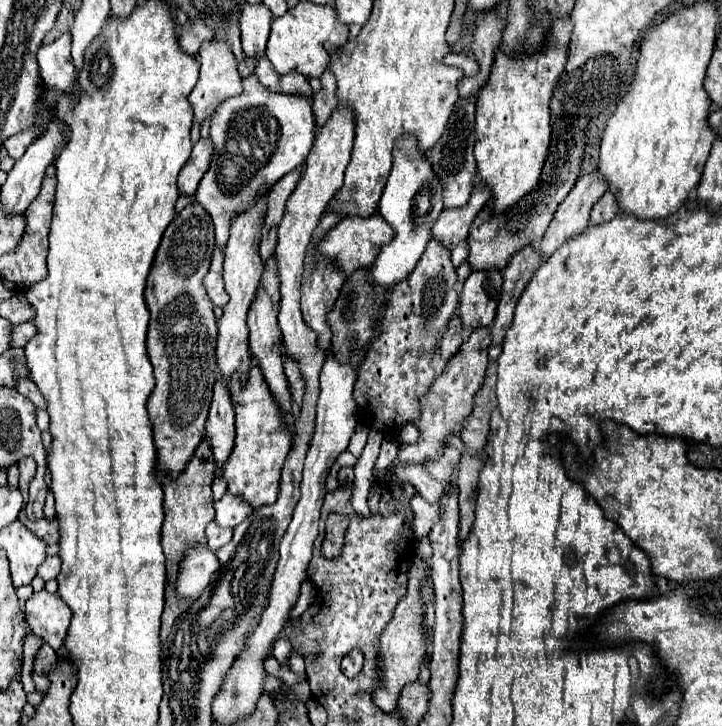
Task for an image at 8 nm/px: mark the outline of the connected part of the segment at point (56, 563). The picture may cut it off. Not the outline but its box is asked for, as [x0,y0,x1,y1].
[38,556,62,582]

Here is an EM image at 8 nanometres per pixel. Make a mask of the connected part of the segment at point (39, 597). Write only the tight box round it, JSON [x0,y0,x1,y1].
[26,590,72,650]

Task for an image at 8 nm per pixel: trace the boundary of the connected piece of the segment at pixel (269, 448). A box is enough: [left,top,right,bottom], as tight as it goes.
[222,366,292,508]

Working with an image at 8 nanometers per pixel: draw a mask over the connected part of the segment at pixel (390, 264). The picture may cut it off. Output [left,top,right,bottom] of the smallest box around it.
[368,136,442,290]

